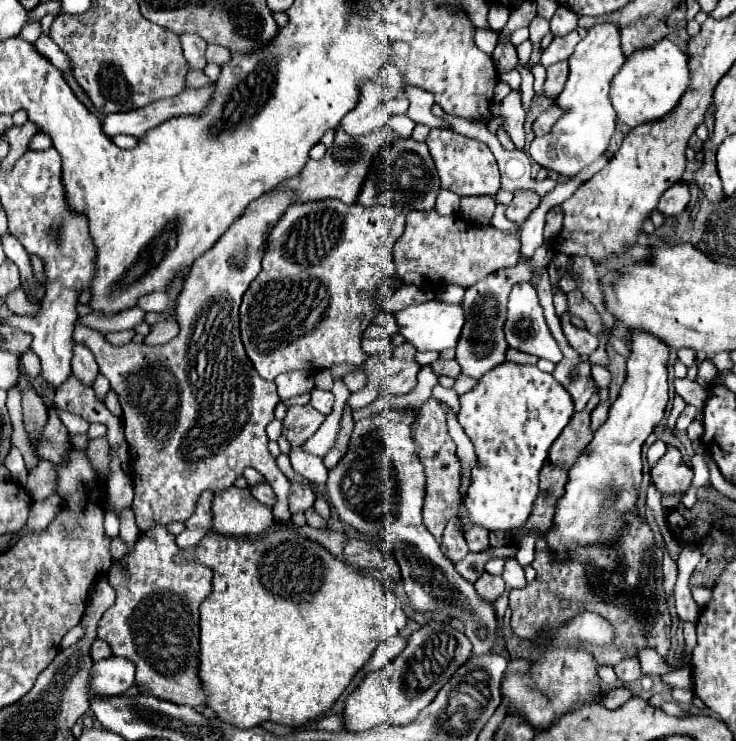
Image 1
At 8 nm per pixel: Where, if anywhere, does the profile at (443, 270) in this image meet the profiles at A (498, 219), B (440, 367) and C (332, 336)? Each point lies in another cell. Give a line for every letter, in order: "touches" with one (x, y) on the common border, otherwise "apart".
A: touches (502, 230)
B: apart
C: touches (395, 243)

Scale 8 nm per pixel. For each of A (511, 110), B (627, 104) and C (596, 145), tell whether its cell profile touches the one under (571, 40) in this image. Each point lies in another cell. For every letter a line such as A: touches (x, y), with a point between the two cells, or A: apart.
A: apart
B: apart
C: touches (577, 44)

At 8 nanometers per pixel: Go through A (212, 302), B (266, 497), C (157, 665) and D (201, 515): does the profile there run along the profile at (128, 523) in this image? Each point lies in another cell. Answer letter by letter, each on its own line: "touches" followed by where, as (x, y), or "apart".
A: touches (134, 520)
B: apart
C: touches (134, 544)
D: apart

